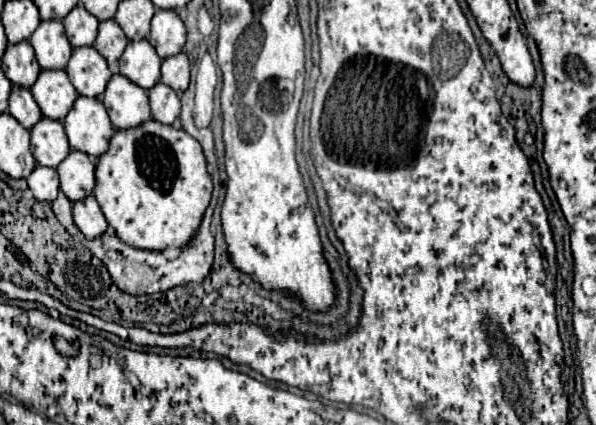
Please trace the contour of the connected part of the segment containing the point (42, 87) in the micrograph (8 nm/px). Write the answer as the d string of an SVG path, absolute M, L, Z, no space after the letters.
M40 70L38 80L32 86L32 94L42 114L52 120L64 120L78 98L76 88L66 76L66 70Z

